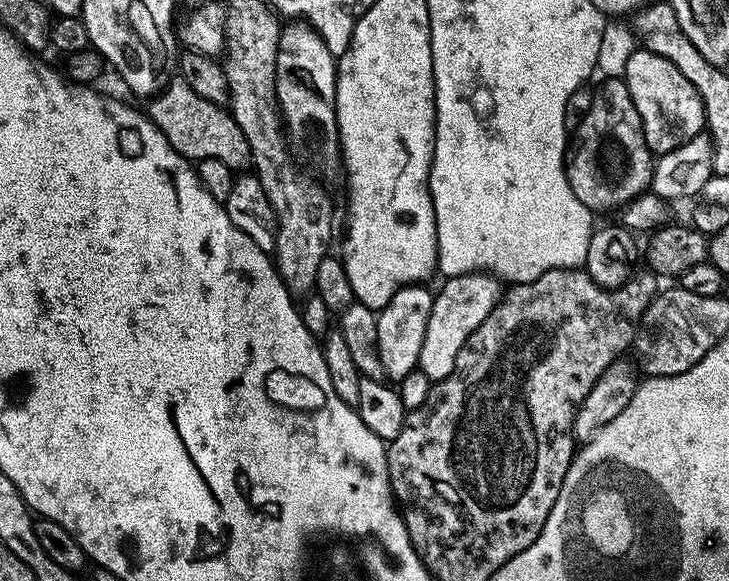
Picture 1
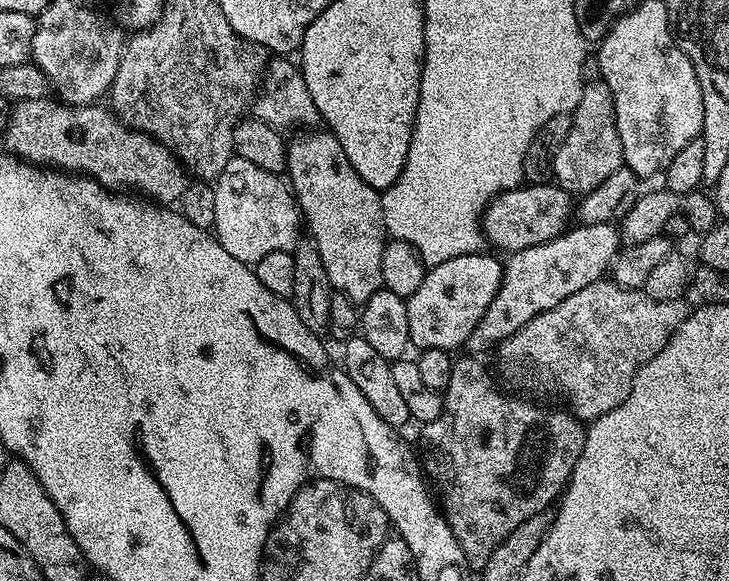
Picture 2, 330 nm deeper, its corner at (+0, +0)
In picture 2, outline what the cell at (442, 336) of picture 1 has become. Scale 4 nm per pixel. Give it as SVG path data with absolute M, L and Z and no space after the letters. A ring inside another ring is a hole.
M612 222L581 223L579 227L569 227L553 240L511 253L503 261L504 276L486 314L482 314L467 340L469 349L491 349L493 346L499 346L503 340L510 338L522 326L526 326L526 322L558 306L567 295L574 294L576 290L582 289L582 286L601 279L611 269L616 253L622 247L617 225Z

